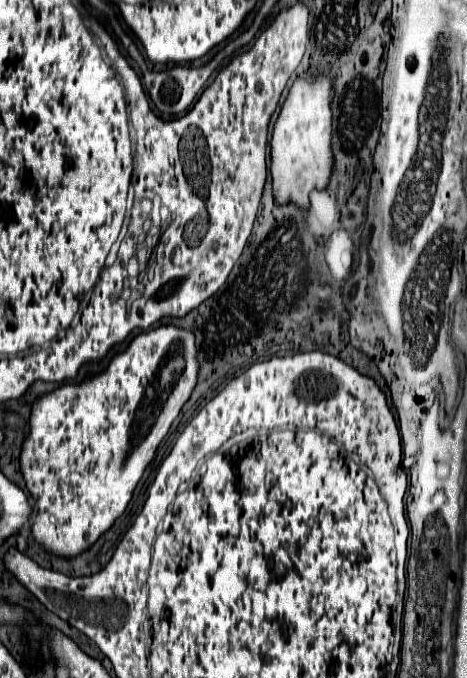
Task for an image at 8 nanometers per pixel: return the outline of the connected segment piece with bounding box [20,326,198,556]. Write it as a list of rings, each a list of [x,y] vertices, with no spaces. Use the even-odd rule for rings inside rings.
[[[160,326],[138,334],[130,346],[116,354],[108,368],[98,376],[86,380],[84,384],[60,386],[34,402],[30,436],[24,442],[20,464],[30,494],[40,500],[40,512],[32,532],[36,540],[46,546],[46,550],[58,556],[78,556],[114,524],[114,520],[128,506],[138,480],[154,458],[158,444],[190,398],[196,386],[196,376],[198,362],[192,332],[174,326]],[[160,388],[170,388],[167,401],[164,401],[164,394],[160,394]]]

